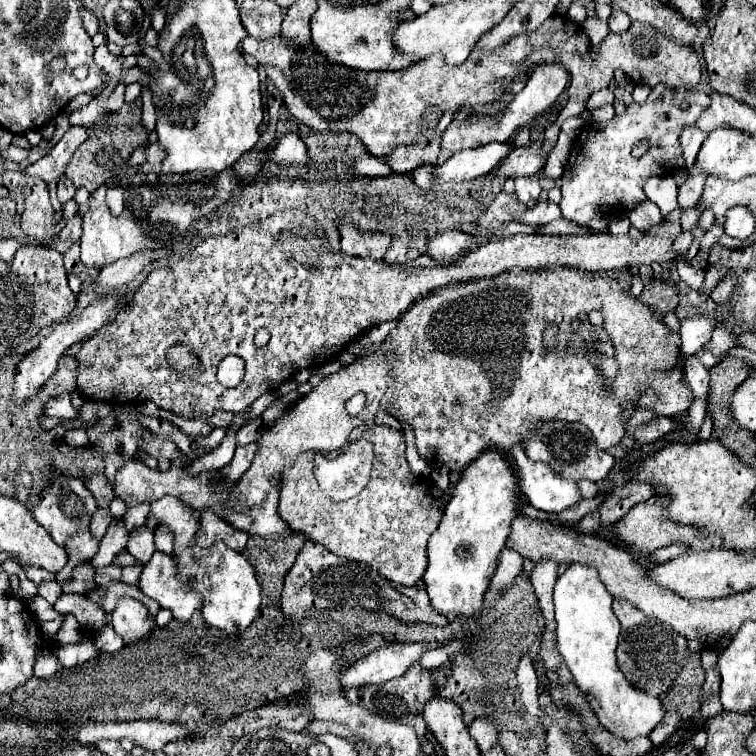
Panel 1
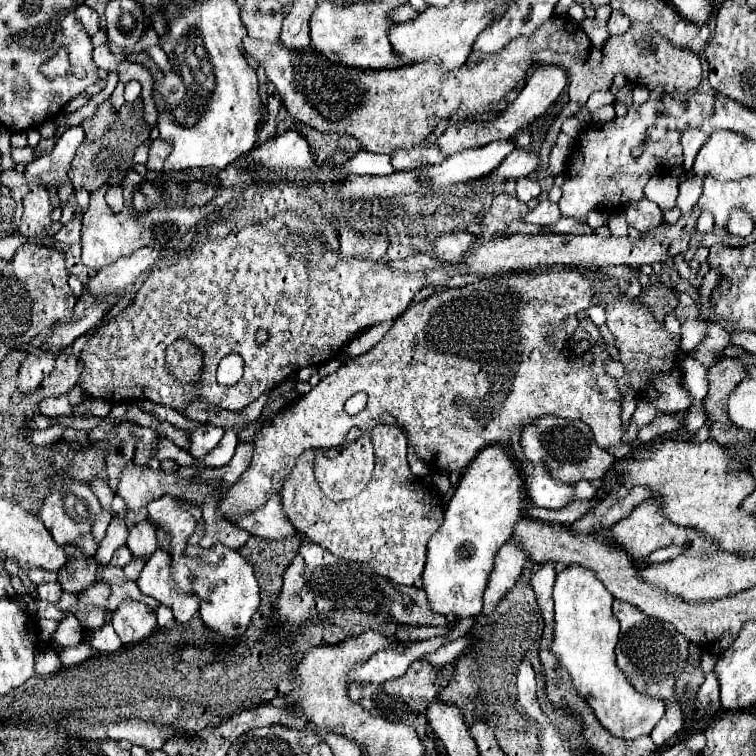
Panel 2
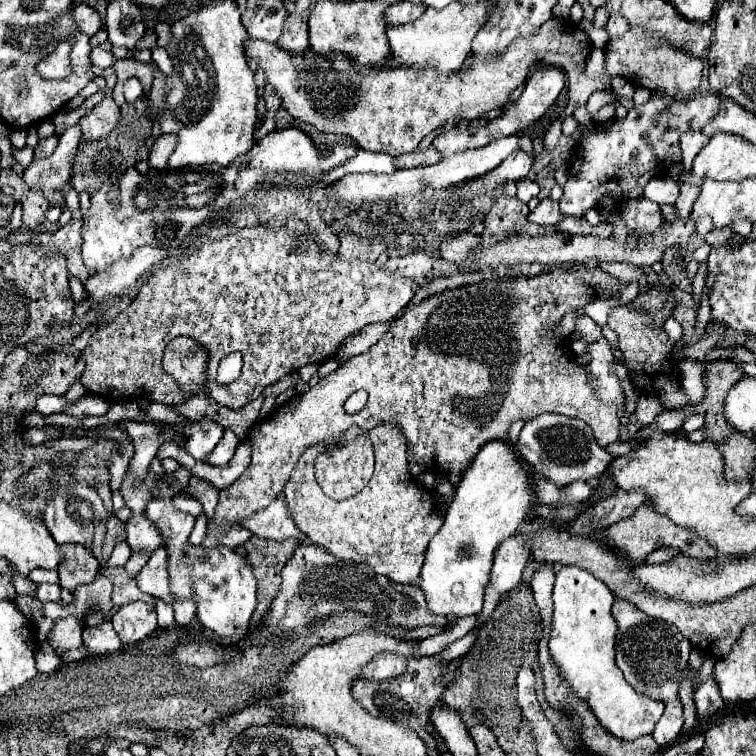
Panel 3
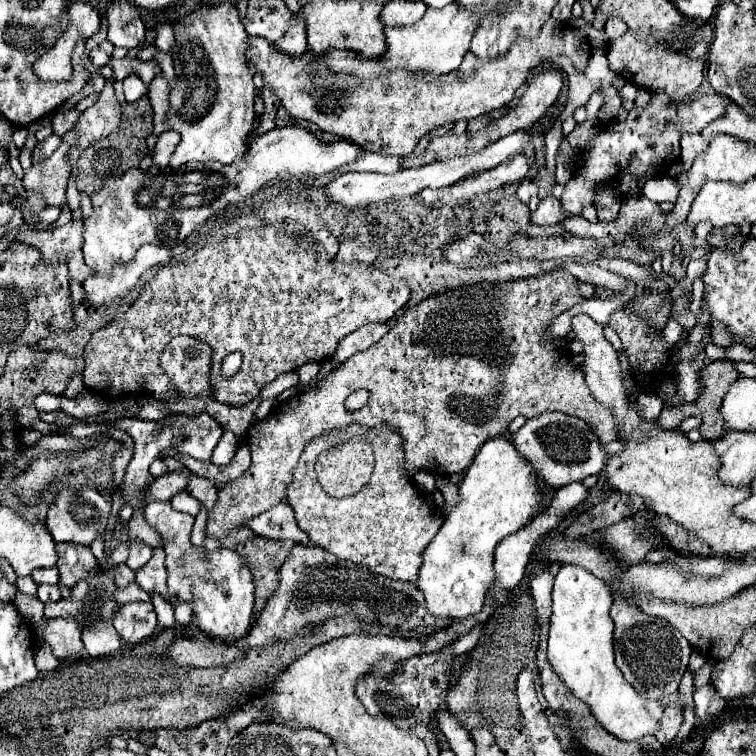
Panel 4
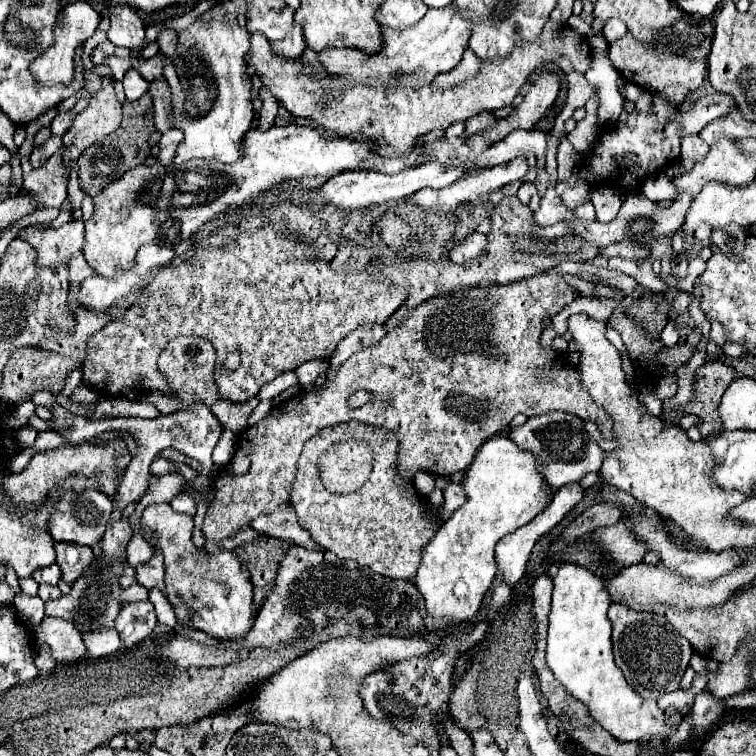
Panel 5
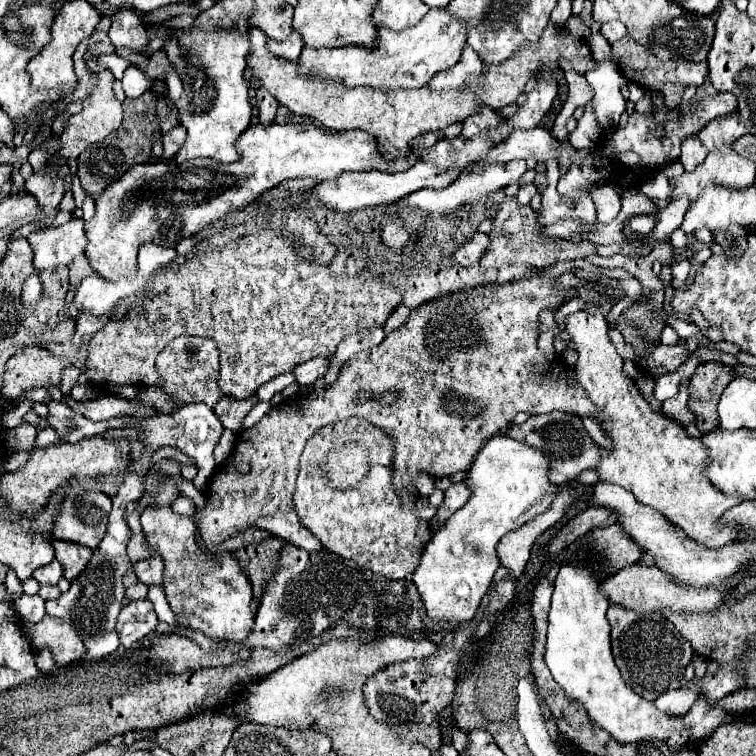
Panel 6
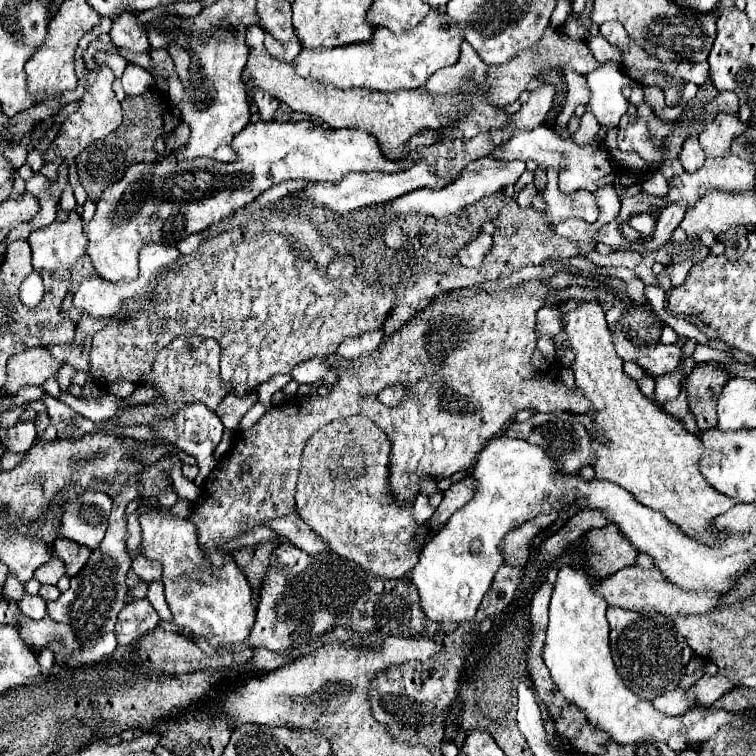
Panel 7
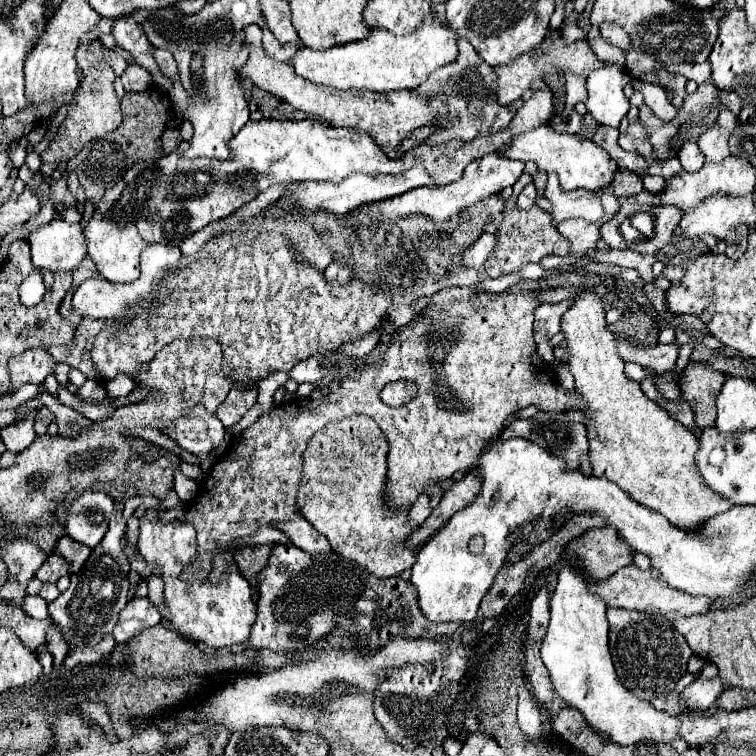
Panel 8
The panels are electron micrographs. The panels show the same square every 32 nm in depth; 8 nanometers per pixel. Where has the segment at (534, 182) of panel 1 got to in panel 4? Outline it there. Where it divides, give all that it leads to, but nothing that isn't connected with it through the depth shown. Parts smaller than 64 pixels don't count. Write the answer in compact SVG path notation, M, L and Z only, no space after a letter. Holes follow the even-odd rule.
M522 180L522 184L520 184L520 188L518 188L516 194L518 194L518 198L520 198L524 204L528 204L528 200L538 194L538 186L536 186L534 182L530 182L530 180Z

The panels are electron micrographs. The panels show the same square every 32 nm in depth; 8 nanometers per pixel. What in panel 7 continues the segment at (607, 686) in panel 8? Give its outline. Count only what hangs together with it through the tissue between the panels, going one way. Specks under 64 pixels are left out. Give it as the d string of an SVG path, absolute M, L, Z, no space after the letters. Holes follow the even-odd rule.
M572 566L560 568L550 602L546 642L542 648L542 660L560 694L570 704L582 708L590 724L608 732L618 744L642 740L668 742L674 732L682 732L688 744L702 744L714 736L724 720L682 720L682 716L668 716L658 712L652 702L638 698L624 686L610 654L606 608L606 600L592 590L592 582L584 570L574 570Z

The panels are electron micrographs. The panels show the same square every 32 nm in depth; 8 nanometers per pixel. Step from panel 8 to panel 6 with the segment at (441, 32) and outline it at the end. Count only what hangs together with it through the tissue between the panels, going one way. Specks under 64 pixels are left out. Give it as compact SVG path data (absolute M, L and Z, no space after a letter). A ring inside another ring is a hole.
M430 8L430 12L418 22L418 26L406 28L402 32L392 32L388 28L378 28L378 42L374 48L344 46L314 50L304 48L296 60L298 72L304 76L320 76L326 82L342 84L344 88L370 86L384 90L398 88L422 88L428 80L446 68L452 68L462 54L466 44L466 26L454 18L446 8Z

